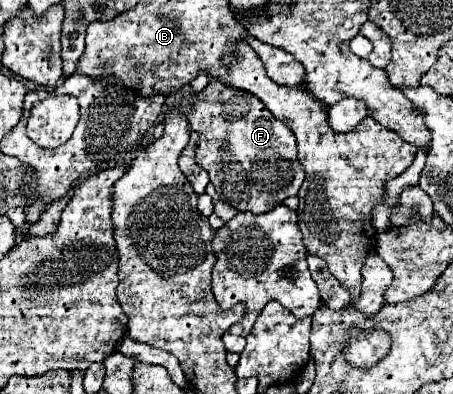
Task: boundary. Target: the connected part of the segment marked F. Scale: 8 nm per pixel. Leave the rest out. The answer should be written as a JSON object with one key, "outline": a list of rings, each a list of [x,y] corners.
{"outline":[[[211,77],[209,85],[201,93],[197,93],[197,101],[193,105],[193,111],[189,113],[189,129],[201,135],[199,147],[195,151],[195,161],[209,173],[209,179],[215,185],[221,201],[229,203],[239,211],[251,211],[257,215],[271,211],[273,207],[281,205],[287,197],[297,195],[305,173],[297,159],[295,135],[283,121],[277,121],[273,117],[273,113],[263,105],[259,97],[243,89],[227,87],[221,77]]]}

